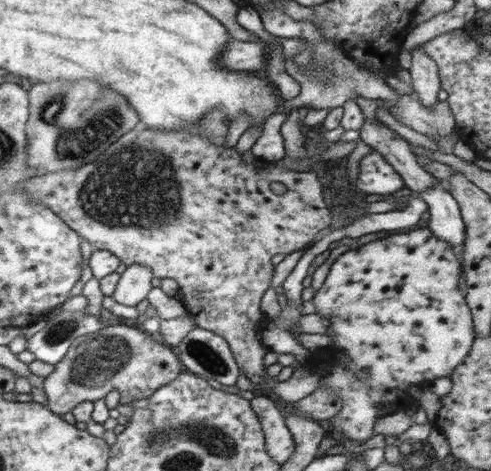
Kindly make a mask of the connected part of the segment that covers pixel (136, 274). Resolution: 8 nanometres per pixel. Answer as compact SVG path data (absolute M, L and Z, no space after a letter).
M132 263L120 275L112 298L119 304L133 307L147 300L154 278L149 266Z

